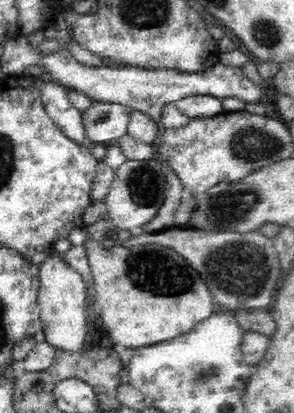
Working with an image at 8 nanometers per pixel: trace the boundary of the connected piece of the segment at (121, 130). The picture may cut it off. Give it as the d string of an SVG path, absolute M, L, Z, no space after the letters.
M93 102L88 109L81 111L83 127L86 129L87 143L98 144L107 147L110 141L120 139L128 133L130 109L119 103Z

